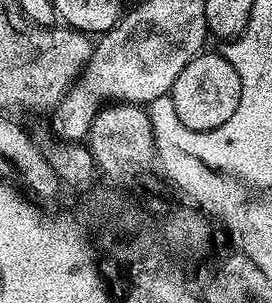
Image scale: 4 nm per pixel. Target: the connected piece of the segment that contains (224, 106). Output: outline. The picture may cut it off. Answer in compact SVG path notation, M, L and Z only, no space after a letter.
M202 51L193 57L183 71L179 72L172 87L171 96L175 115L179 115L179 123L183 127L191 127L191 131L211 131L227 119L231 119L235 107L239 107L241 84L235 67L231 67L228 56Z

